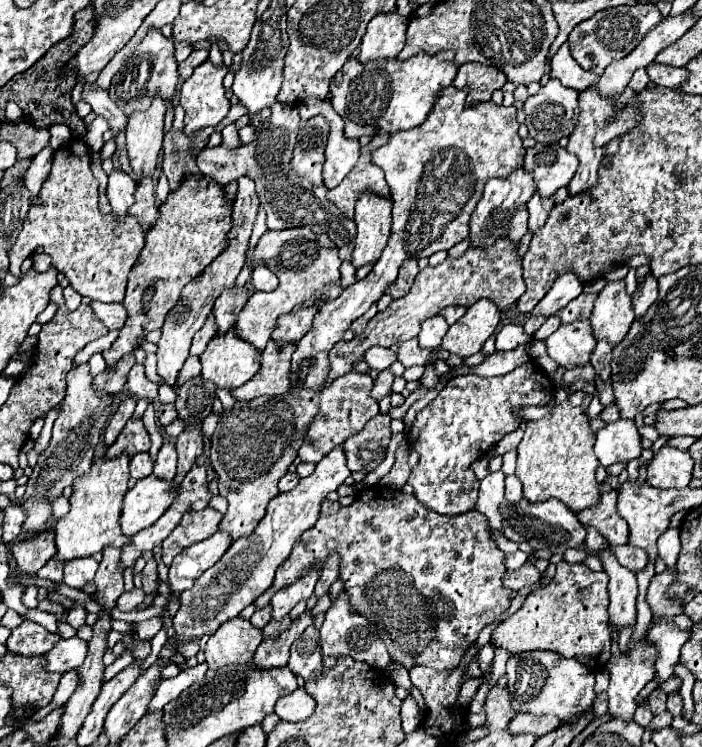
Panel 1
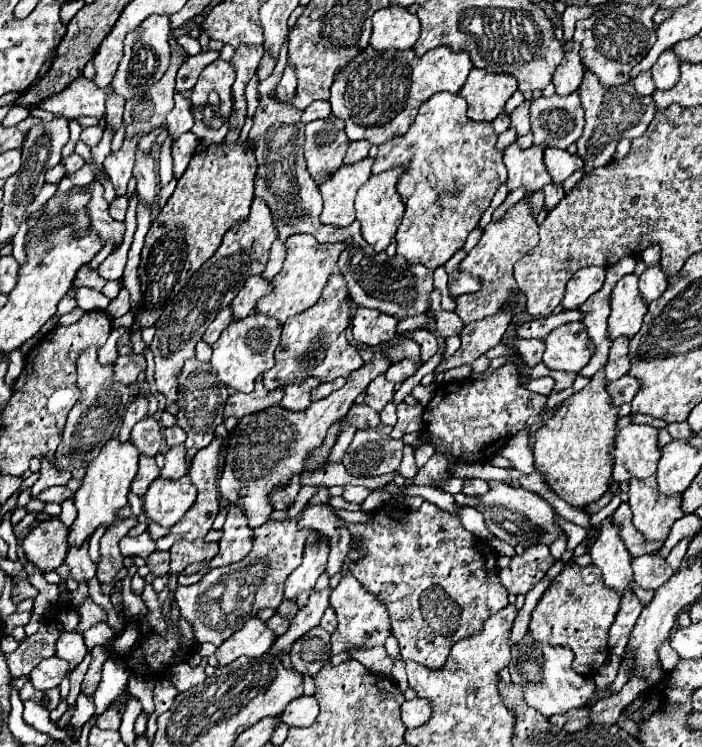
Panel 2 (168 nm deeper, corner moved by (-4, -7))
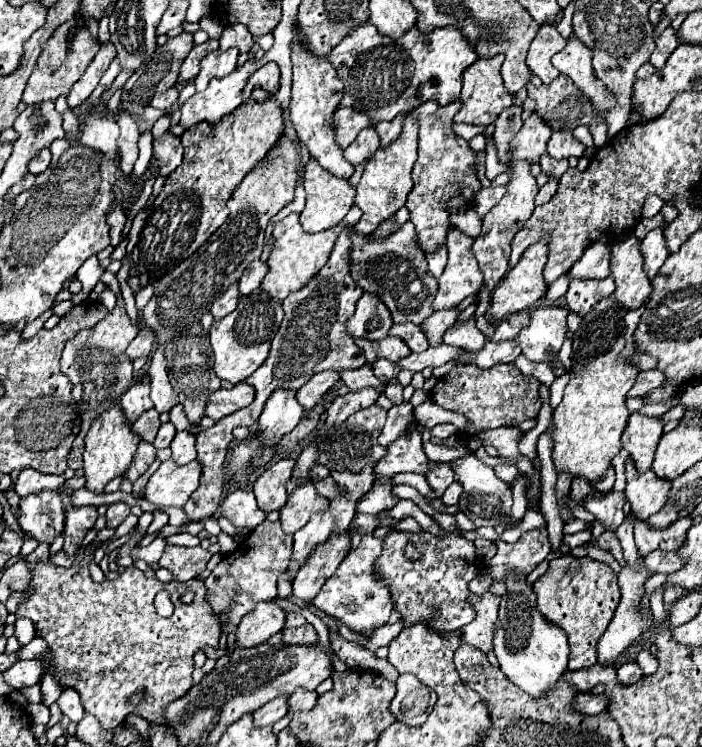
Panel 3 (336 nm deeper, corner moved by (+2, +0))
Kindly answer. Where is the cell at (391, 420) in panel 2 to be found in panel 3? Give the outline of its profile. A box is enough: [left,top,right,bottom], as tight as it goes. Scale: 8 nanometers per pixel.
[383,380,403,404]

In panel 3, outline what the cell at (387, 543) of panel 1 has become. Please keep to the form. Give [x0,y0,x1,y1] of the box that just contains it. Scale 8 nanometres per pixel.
[373,528,481,634]

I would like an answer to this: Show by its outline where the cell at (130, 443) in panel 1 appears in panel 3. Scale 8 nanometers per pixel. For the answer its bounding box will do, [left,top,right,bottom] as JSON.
[131,408,161,442]

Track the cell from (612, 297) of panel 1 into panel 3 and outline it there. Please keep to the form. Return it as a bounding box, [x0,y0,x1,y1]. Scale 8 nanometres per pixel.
[611,234,651,310]

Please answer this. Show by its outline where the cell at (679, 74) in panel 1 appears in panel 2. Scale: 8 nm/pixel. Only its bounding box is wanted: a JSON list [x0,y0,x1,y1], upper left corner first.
[651,49,679,89]

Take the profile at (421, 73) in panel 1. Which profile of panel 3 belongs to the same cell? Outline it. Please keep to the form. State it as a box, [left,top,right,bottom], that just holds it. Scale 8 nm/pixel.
[327,24,477,126]

